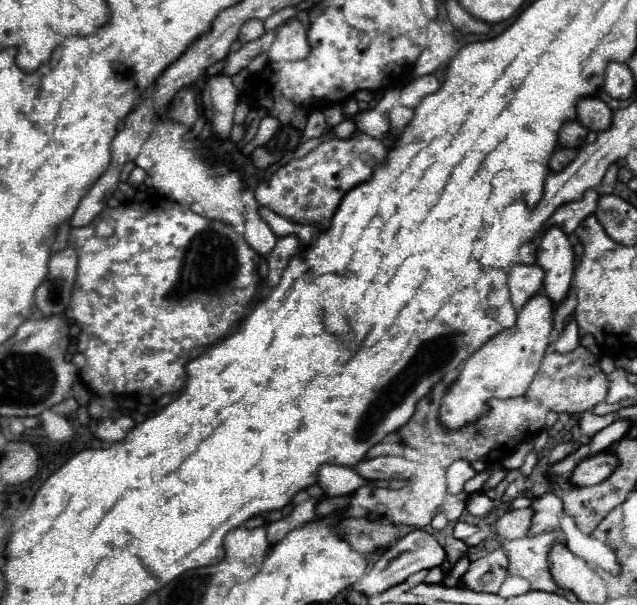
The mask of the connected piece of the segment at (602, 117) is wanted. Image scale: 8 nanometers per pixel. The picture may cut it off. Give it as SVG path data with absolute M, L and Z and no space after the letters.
M582 97L576 105L576 117L578 121L590 129L590 131L604 131L610 127L610 121L612 121L612 111L610 107L598 99L598 97Z

